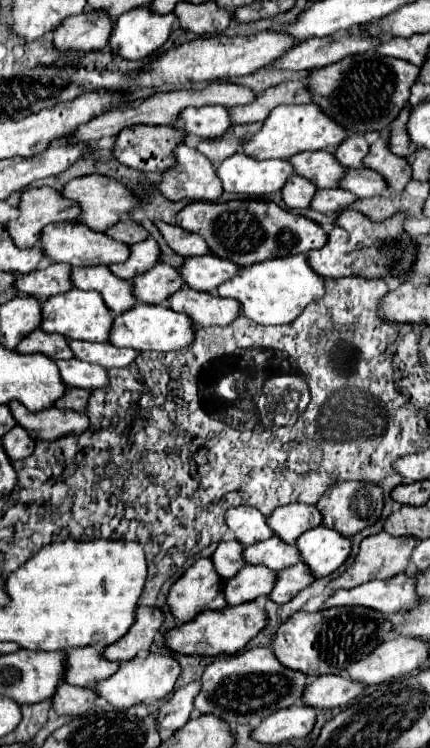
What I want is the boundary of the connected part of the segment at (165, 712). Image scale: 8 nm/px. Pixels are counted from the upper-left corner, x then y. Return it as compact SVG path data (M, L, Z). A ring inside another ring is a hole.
M191 682L187 686L181 686L179 690L175 690L171 700L165 702L157 712L159 726L165 730L171 730L171 732L181 728L189 720L193 708L195 708L193 702L195 702L199 690L201 690L201 682Z

